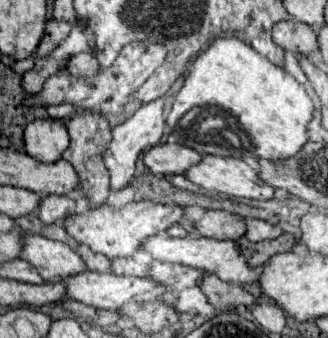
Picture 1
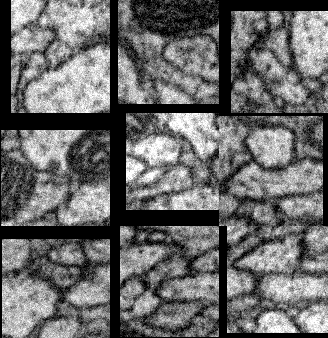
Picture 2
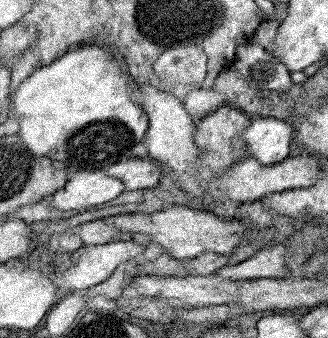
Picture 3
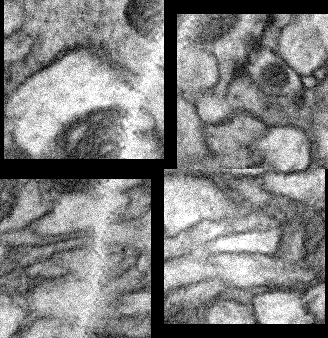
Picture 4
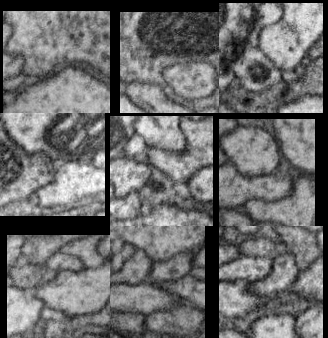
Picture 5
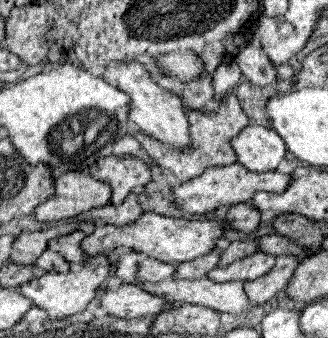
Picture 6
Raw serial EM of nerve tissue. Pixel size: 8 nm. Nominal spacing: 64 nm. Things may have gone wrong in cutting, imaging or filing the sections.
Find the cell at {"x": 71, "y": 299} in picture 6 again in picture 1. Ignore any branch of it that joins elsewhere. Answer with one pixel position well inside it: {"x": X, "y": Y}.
{"x": 221, "y": 258}

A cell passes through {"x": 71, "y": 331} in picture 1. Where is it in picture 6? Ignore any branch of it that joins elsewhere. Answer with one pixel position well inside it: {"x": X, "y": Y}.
{"x": 281, "y": 334}

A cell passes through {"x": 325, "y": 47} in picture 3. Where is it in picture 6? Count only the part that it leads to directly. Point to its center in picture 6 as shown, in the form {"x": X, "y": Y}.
{"x": 283, "y": 37}

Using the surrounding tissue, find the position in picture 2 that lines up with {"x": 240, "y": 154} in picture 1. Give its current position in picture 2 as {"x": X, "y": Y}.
{"x": 85, "y": 173}

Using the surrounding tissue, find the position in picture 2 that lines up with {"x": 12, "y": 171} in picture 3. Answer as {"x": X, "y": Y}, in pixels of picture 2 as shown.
{"x": 12, "y": 188}

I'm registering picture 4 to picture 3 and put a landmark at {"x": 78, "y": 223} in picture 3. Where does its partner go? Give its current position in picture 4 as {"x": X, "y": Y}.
{"x": 67, "y": 248}

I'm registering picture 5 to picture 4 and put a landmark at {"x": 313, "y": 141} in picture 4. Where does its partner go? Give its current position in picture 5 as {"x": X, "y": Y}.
{"x": 284, "y": 141}

